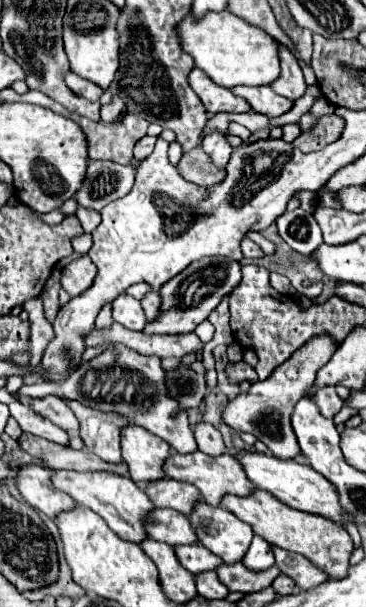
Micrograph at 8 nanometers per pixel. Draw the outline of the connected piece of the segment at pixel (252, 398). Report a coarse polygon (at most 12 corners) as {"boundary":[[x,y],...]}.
{"boundary":[[317,336],[221,412],[237,432],[293,460],[291,412],[335,352]]}

